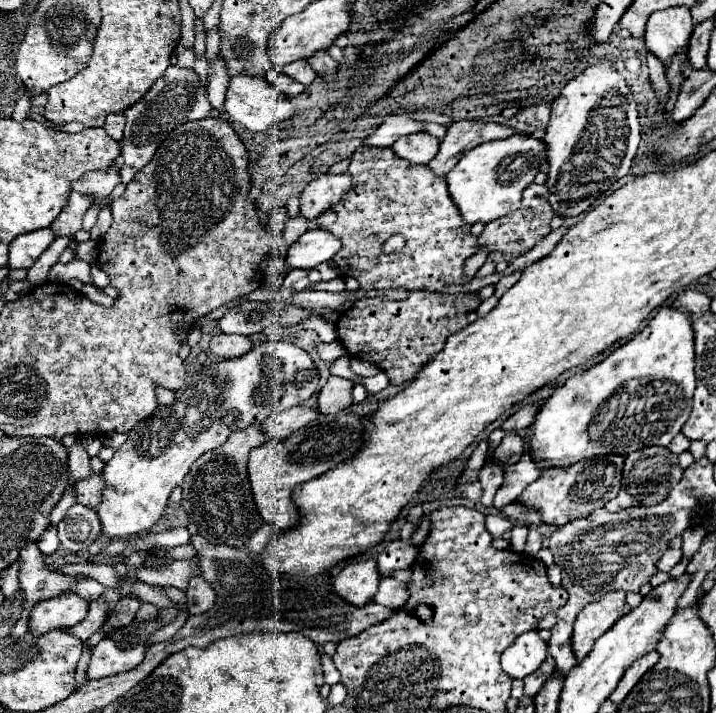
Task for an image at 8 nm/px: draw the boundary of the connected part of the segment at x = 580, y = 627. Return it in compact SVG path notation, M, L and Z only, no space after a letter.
M613 591L607 593L603 599L587 605L577 615L571 635L571 647L577 661L581 661L591 651L597 637L601 637L607 629L615 625L619 617L623 617L623 605L625 605L625 593Z

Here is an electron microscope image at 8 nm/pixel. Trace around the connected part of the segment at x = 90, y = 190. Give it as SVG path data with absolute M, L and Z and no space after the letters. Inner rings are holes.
M113 165L109 171L91 171L91 173L85 173L71 187L73 187L73 191L87 193L89 197L95 197L95 205L97 205L101 199L105 199L113 191L113 187L119 181L121 181L121 177L117 173L117 167Z

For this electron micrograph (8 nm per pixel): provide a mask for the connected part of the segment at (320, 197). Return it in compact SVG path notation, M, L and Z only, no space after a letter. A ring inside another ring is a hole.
M323 173L301 193L301 213L305 219L313 221L317 215L321 215L325 209L335 205L351 187L351 175L349 173Z

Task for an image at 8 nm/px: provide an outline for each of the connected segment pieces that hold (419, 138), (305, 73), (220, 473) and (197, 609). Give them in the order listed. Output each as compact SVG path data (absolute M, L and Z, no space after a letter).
M413 133L411 137L401 137L391 145L391 151L405 159L405 161L415 161L415 163L429 163L439 149L439 139L429 135L429 133Z
M291 61L289 65L283 67L283 71L303 85L311 85L313 79L317 77L317 73L313 71L313 67L307 61Z
M249 425L233 431L229 439L217 449L203 453L183 479L183 507L191 521L197 523L199 533L211 543L225 543L231 547L245 547L245 541L261 527L263 519L255 509L251 485L247 479L249 451L265 443L263 429Z
M193 577L189 581L189 587L185 593L187 593L187 605L189 605L191 615L201 615L201 613L209 611L215 603L213 589L203 577Z

